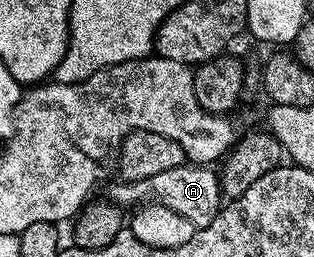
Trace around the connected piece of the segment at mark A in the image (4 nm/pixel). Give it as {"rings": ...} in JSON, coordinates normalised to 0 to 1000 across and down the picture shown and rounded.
{"rings":[[[586,642],[564,658],[538,658],[529,673],[500,673],[500,689],[475,689],[449,704],[424,704],[420,712],[401,704],[357,708],[347,774],[350,786],[392,813],[471,790],[510,790],[516,805],[551,813],[551,829],[589,844],[631,891],[666,875],[704,802],[697,681],[685,665],[682,673],[672,665],[682,661],[659,642]]]}

